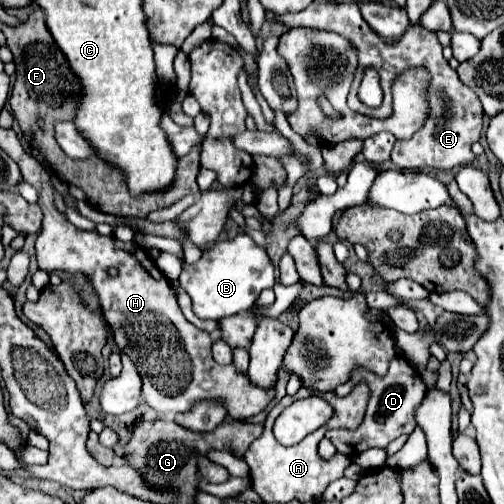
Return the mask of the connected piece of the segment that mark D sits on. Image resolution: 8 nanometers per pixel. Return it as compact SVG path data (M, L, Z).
M394 357L390 361L388 373L384 377L376 377L376 373L368 373L368 369L354 369L349 380L335 389L336 395L343 397L350 393L355 380L366 381L370 385L372 395L370 395L370 403L366 409L366 417L358 429L354 429L354 431L334 429L334 431L326 433L326 439L330 439L340 453L344 453L346 457L352 457L370 447L386 447L396 437L400 437L404 433L410 435L414 431L416 421L414 421L412 413L416 413L416 405L420 405L420 401L424 399L426 387L422 383L420 373L416 373L416 369L412 369L412 365L404 357Z

